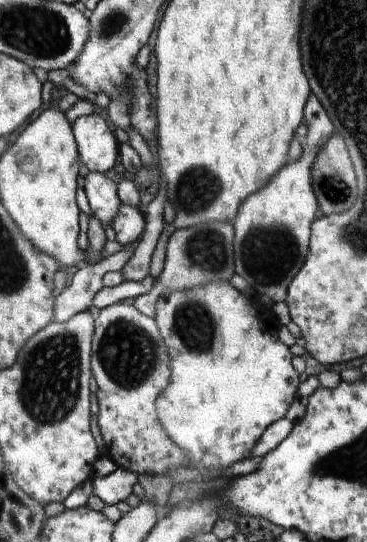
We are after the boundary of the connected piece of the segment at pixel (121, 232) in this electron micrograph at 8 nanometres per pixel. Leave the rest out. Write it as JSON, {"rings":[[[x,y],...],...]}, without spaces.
{"rings":[[[121,204],[111,226],[116,233],[116,240],[127,246],[138,243],[145,229],[145,216],[139,207]]]}

